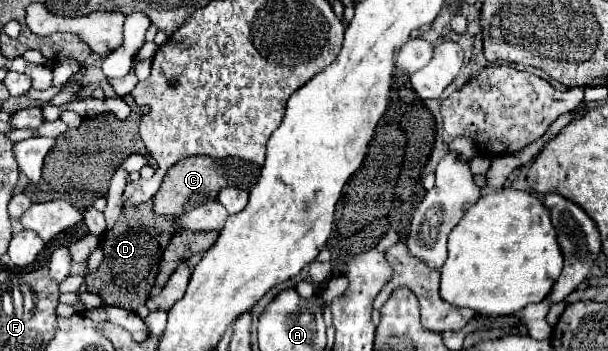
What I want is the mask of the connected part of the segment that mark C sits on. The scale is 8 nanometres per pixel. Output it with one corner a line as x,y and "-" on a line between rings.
192,156
180,160
170,168
160,190
154,196
154,210
156,214
182,214
208,200
216,200
218,192
226,186
242,184
244,190
250,190
258,182
258,176
260,176
258,164
250,166
250,162
222,162
210,156

